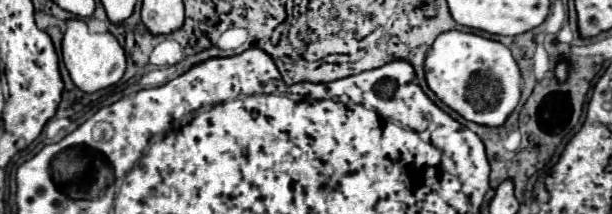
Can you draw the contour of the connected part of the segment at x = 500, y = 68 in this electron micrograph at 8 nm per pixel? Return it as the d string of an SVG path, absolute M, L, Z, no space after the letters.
M445 31L437 35L425 57L425 79L429 89L467 121L487 127L499 127L517 107L521 91L521 73L511 51L495 41L475 33Z

